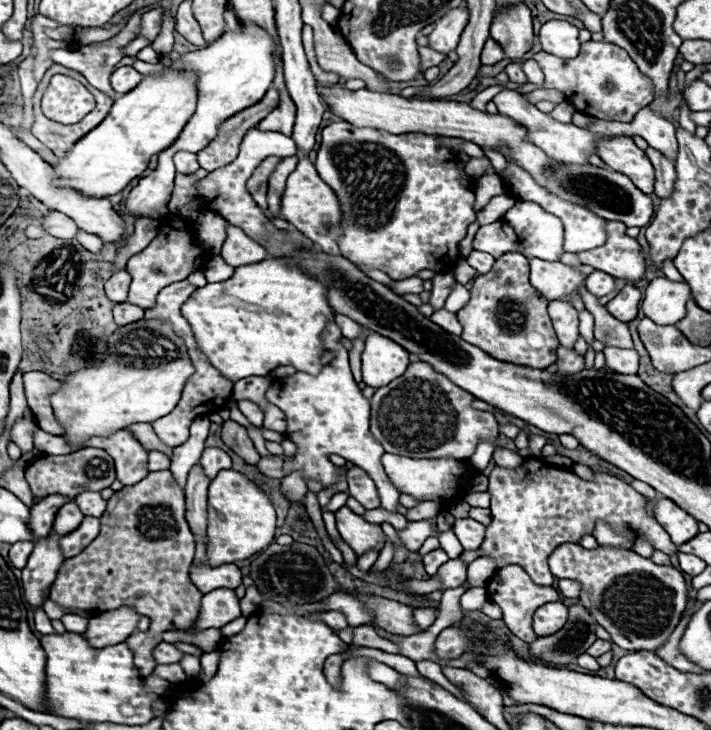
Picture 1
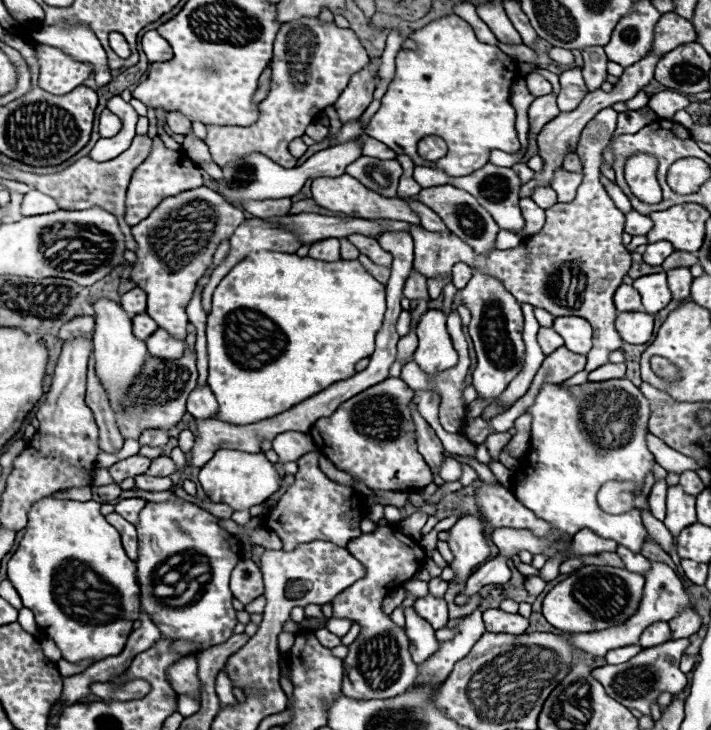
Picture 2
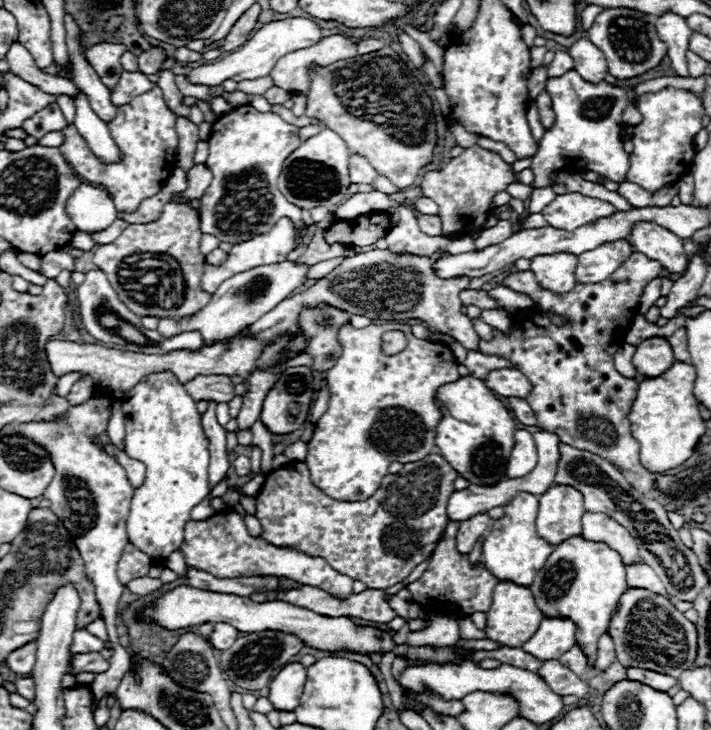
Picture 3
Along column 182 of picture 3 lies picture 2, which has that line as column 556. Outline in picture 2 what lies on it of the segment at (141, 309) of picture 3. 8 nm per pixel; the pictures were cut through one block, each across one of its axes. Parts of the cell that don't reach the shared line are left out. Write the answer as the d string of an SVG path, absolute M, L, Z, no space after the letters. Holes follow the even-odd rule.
M604 108L604 110L600 110L600 114L596 114L592 118L592 122L588 122L588 126L582 130L578 150L576 150L576 154L584 160L584 182L578 188L576 200L570 202L570 204L550 206L546 210L544 228L538 234L522 240L522 244L518 248L490 250L488 254L474 254L474 250L464 240L456 238L452 232L436 234L436 232L422 230L422 228L412 228L412 238L414 238L414 244L416 244L414 270L420 270L420 274L424 274L428 278L452 276L452 266L456 262L466 262L468 266L480 270L482 274L492 274L492 276L500 278L504 282L504 288L508 292L512 292L518 302L528 302L532 306L540 306L554 316L582 316L582 318L586 318L593 328L593 347L588 352L588 364L586 364L586 368L590 372L604 366L608 362L610 352L620 350L620 346L624 344L622 338L618 336L616 328L614 328L614 320L616 320L618 312L614 308L612 296L614 296L616 288L622 284L622 278L628 274L632 258L630 258L628 248L622 244L624 214L614 206L614 202L606 194L604 186L600 184L600 156L614 136L616 118L618 118L616 110Z

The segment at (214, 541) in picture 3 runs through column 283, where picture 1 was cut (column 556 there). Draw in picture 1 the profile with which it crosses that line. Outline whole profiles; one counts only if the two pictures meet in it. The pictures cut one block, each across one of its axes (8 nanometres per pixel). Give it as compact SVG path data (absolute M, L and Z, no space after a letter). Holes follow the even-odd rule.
M562 544L550 554L550 570L556 578L582 584L580 604L608 630L612 642L624 650L656 652L662 648L688 604L688 588L680 570L658 566L632 550L608 546L586 550L580 544ZM624 576L626 582L618 582Z

